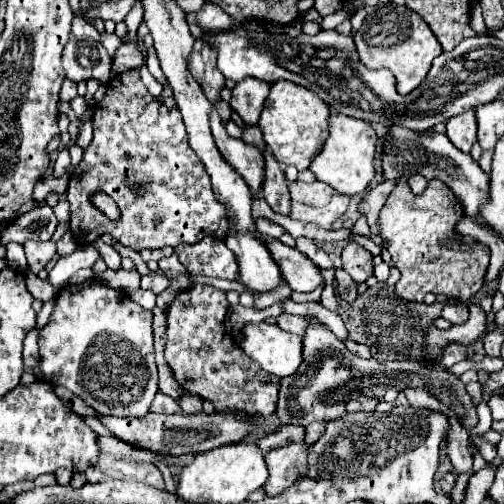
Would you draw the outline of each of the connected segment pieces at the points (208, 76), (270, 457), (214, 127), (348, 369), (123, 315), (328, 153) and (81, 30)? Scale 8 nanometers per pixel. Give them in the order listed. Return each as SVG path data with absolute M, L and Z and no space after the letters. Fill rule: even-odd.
M197 41L195 47L193 47L193 53L189 57L189 71L199 81L203 93L207 89L205 95L207 95L207 99L213 105L217 105L217 101L221 101L221 91L225 87L223 73L217 69L215 61L217 61L215 49L211 49L209 45L205 45L203 41ZM203 51L207 51L207 55L203 55Z
M293 443L281 449L273 449L265 455L265 463L269 467L269 479L265 483L265 491L269 497L283 493L291 483L295 483L295 471L307 463L307 443Z
M211 109L209 115L209 123L211 123L211 131L215 137L215 145L219 147L221 155L225 157L225 161L235 167L235 171L245 179L245 183L249 185L249 189L259 189L263 183L263 155L255 145L245 143L243 139L231 137L225 129L223 119L219 117L217 109Z
M307 315L305 319L309 325L303 335L303 363L299 365L299 371L295 371L295 375L281 379L281 387L279 387L275 413L281 419L281 423L309 425L313 421L337 419L343 415L345 403L349 399L357 399L361 395L383 399L385 391L395 387L397 391L423 389L431 397L447 405L451 411L455 411L461 425L467 431L477 427L477 407L473 405L473 399L465 389L465 383L451 371L443 369L439 363L423 361L423 359L419 361L395 359L385 363L379 363L375 359L359 359L317 317Z
M97 279L63 287L49 323L39 331L39 369L43 379L67 387L99 415L147 415L159 389L151 321L151 311L131 301L127 293L109 289Z
M333 113L329 119L329 137L321 153L311 161L311 171L315 177L331 185L341 195L363 193L375 177L375 151L377 151L377 133L375 129L355 117L343 113Z
M83 17L73 19L73 29L69 41L63 49L63 69L71 81L99 79L107 83L109 79L109 55L99 41L101 33Z

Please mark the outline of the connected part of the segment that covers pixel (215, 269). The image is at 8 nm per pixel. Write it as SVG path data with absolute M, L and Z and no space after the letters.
M213 235L201 239L195 245L177 245L175 253L185 269L193 275L209 275L219 279L237 281L239 279L239 265L235 255L227 249L223 239Z

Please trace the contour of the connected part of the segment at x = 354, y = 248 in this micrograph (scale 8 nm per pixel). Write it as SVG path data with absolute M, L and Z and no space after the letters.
M355 241L347 243L341 259L343 259L343 269L353 277L355 283L363 283L373 275L373 255Z

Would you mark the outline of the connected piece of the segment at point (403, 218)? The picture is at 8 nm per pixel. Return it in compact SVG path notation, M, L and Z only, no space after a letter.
M431 179L421 195L413 195L407 181L399 181L389 195L385 207L379 213L379 229L385 249L391 253L393 265L401 271L401 279L395 285L397 295L407 301L423 301L425 293L445 293L451 299L469 303L483 285L483 277L489 267L489 247L485 243L465 243L457 233L457 223L463 219L463 207L455 199L455 193L439 179Z

